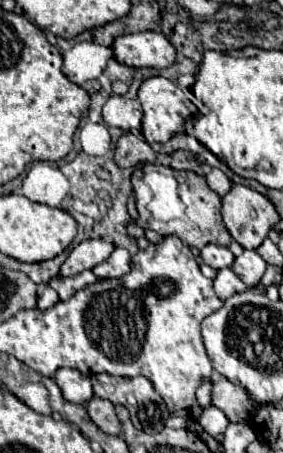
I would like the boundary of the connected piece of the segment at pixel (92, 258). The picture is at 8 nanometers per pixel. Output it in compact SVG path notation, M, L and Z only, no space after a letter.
M84 240L74 250L70 250L68 258L60 266L58 278L76 276L82 270L92 270L96 264L104 262L108 254L114 250L114 244L108 244L104 240Z

